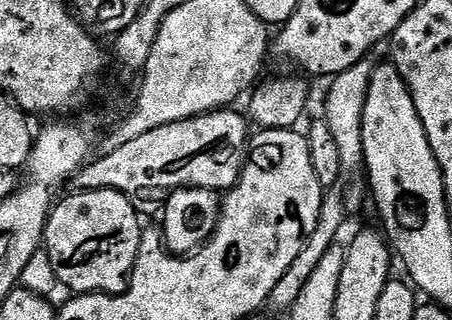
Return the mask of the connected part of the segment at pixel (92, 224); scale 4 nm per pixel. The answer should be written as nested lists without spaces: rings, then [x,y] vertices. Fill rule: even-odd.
[[[112,189],[99,191],[78,191],[67,199],[59,198],[53,204],[50,217],[46,221],[44,249],[56,269],[56,277],[63,288],[71,287],[71,292],[83,295],[101,293],[122,295],[130,286],[130,273],[140,249],[144,224],[138,220],[138,211],[133,207],[131,196],[122,195]]]

